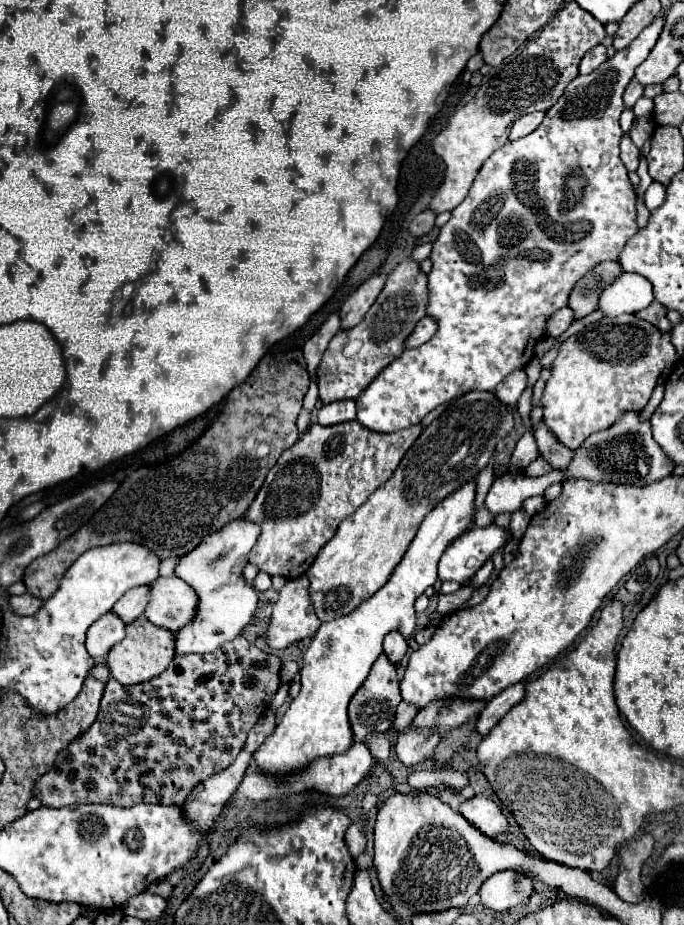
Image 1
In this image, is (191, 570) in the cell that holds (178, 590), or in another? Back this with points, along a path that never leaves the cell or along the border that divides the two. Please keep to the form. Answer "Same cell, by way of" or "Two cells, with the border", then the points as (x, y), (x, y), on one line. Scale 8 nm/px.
Two cells, with the border (197, 611), (198, 596), (196, 595), (196, 592), (193, 590), (193, 587), (190, 587), (188, 583), (186, 583), (181, 577), (178, 577), (175, 574)

